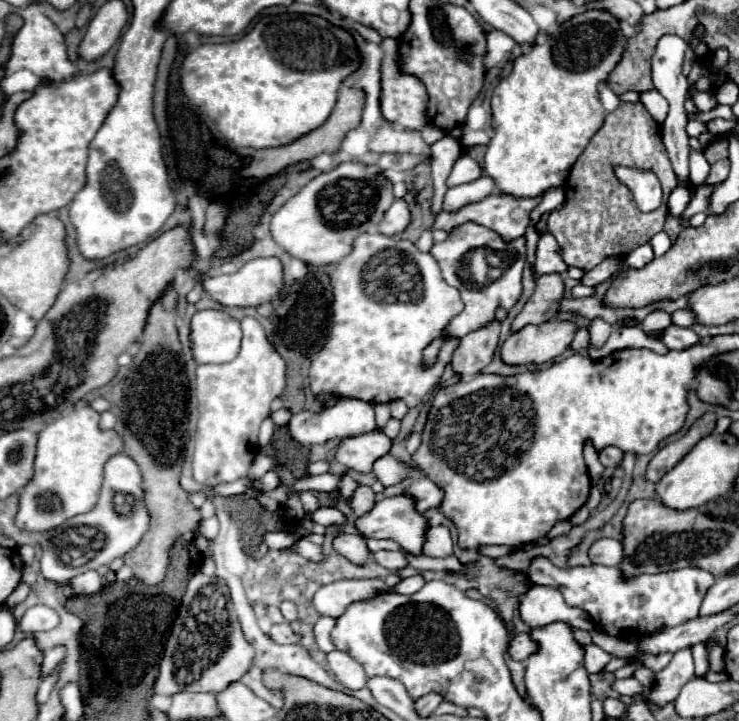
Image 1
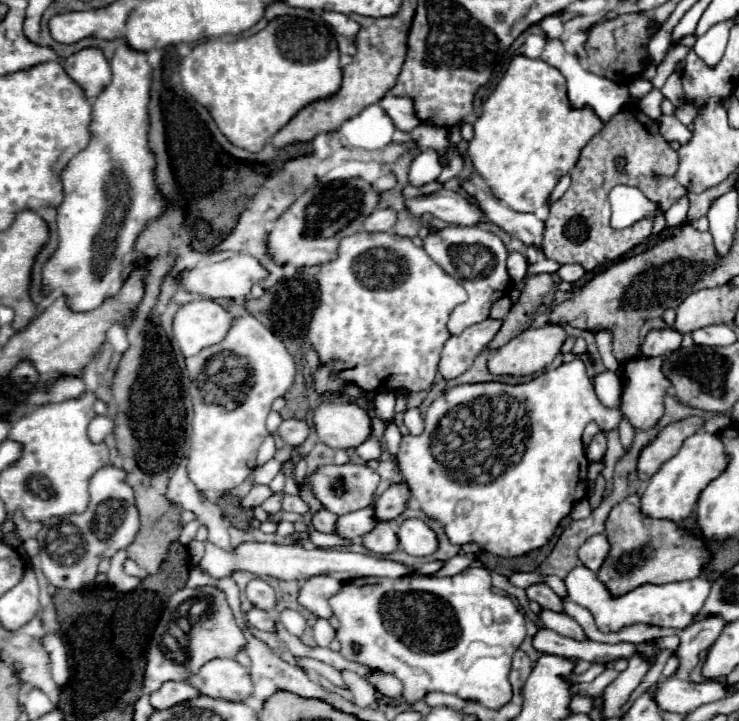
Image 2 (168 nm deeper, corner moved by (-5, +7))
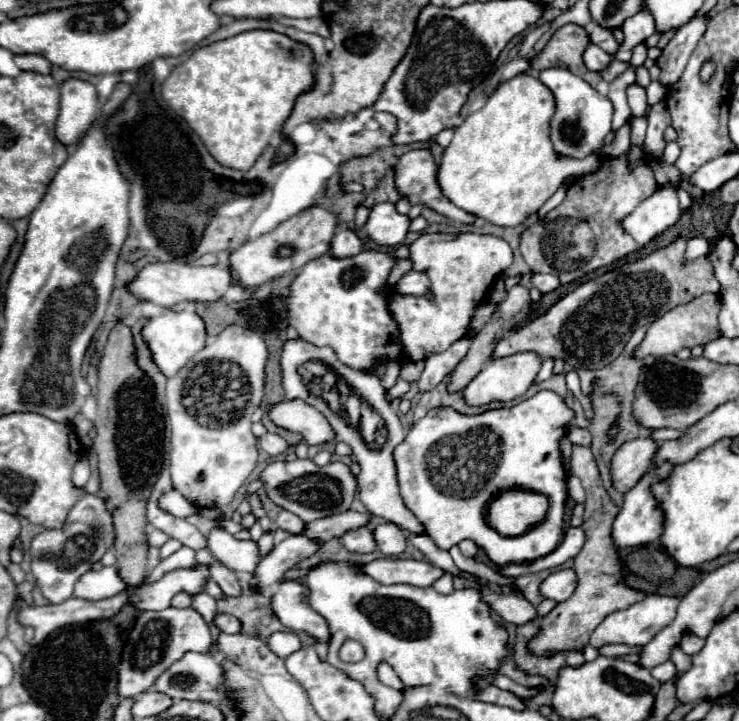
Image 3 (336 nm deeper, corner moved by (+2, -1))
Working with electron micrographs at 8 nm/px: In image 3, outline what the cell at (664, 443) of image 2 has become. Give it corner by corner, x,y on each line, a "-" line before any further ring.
635,438
625,442
611,460
611,480
619,492
629,492
651,468
659,444
653,438

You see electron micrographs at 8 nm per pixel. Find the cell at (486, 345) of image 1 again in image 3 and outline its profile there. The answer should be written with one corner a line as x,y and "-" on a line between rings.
463,336
463,338
457,340
449,350
439,352
439,354
433,354
433,356
427,360
425,370
423,370
421,378
419,378
419,388
421,388
421,392
433,390
437,384
441,384
441,382
445,380
445,376
449,376
449,372
453,372
453,368
465,358
471,340
473,340
471,336

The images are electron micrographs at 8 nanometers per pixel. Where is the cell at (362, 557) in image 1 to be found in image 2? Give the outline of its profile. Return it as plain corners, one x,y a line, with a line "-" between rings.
318,510
314,516
312,516
312,528
318,530
318,532
326,532
326,534
334,534
334,522
336,522
336,516
332,516
332,512
328,510

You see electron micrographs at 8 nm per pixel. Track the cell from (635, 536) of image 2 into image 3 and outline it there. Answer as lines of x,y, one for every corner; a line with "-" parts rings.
573,446
571,452
571,474
577,476
583,482
583,488
587,492
587,500
585,500
585,514
583,514
583,530
585,530
585,546
581,548
581,552
575,556
575,572
579,576
579,586
577,590
571,594
569,600
557,604
543,620
541,620
541,634
537,636
533,648
539,654
551,654
551,652
559,652
559,650
577,650
583,652
585,646
589,644
589,636
593,632
593,628
597,628
597,624
617,612
623,610
631,604
635,604
637,600
647,598
647,592
637,590
633,586
629,586
625,582
627,570
621,562
619,550
613,544
613,536
611,536
611,528
613,528
613,520
617,518
617,504
611,500
611,496
607,494
593,454
589,448
583,446

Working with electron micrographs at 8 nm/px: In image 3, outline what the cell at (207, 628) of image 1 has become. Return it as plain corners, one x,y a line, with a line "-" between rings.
165,608
165,610
151,610
143,612
137,618
137,624
133,632
127,638
127,644
123,648
121,664
119,664
119,696
121,698
135,698
141,692
147,692
153,688
157,676
169,668
169,664
181,660
185,652
211,652
213,638
211,632
203,620
203,616
193,608

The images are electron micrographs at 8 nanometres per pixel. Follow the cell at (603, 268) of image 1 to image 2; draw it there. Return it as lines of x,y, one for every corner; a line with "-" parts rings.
562,264
556,274
564,282
576,282
576,280
580,280
584,276
584,268
580,268
578,264

